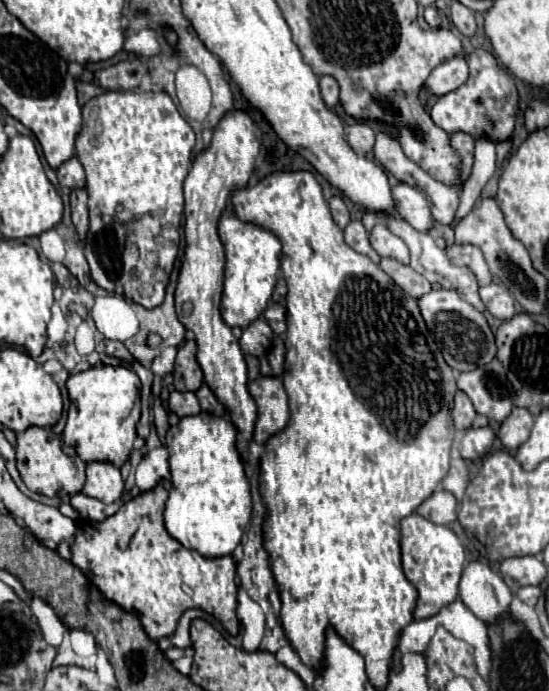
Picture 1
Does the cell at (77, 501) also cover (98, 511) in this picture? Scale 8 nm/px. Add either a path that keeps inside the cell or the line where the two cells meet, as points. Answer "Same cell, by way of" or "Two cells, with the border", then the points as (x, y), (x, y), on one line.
Same cell, by way of (90, 508)

